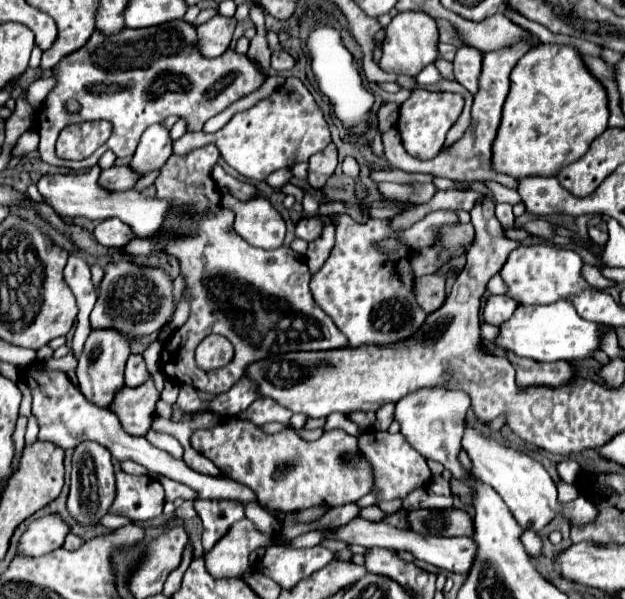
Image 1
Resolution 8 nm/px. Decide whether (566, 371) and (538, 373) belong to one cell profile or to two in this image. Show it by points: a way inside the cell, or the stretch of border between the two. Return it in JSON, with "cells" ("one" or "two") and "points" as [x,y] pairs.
{"cells":"one","points":[[543,374]]}

